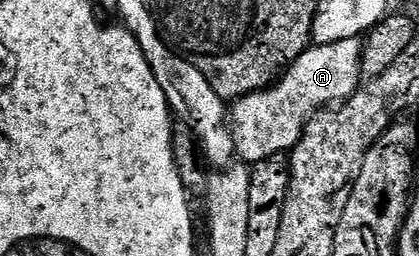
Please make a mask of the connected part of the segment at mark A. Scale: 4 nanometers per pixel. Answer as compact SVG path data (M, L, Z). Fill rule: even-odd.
M359 38L341 40L328 46L315 44L292 62L270 88L238 99L234 104L239 107L238 120L243 137L242 144L237 147L238 153L249 151L246 161L254 164L294 150L304 135L304 131L299 130L299 113L307 114L330 102L343 104L356 97L361 90L359 77L365 74L364 61L365 46Z

